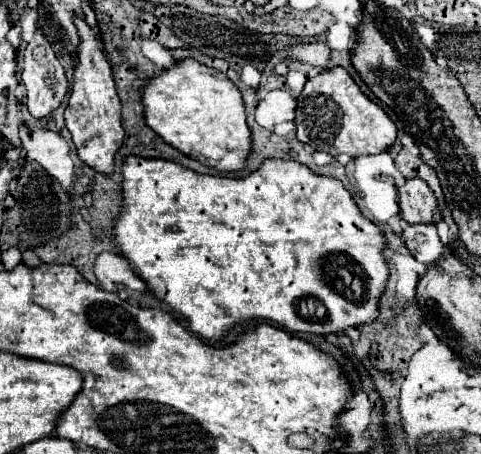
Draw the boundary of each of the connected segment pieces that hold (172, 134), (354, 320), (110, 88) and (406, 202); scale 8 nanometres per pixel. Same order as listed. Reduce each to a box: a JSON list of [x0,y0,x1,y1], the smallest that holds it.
[[143,59,251,173],[113,157,389,341],[65,17,123,175],[397,179,439,225]]

